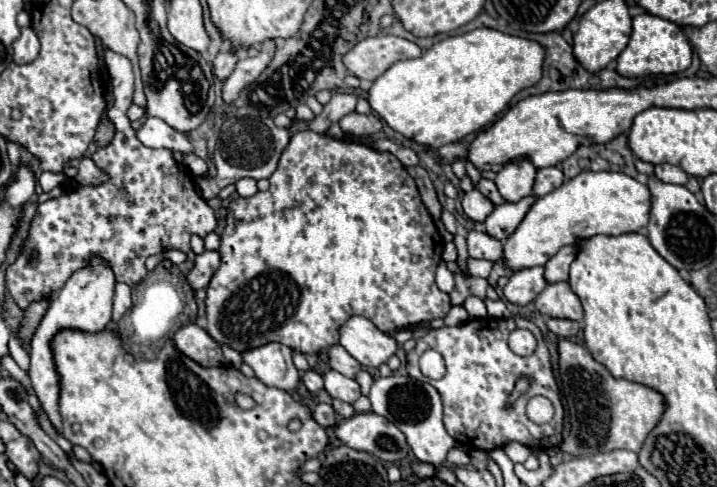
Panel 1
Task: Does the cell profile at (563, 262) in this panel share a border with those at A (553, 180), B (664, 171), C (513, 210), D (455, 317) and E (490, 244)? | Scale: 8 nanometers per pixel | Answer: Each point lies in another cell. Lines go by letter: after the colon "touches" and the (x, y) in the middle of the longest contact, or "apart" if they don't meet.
A: apart
B: apart
C: apart
D: apart
E: apart

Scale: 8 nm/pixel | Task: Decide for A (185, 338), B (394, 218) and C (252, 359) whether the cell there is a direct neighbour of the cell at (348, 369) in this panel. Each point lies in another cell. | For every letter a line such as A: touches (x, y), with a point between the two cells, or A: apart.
A: apart
B: touches (330, 345)
C: apart

